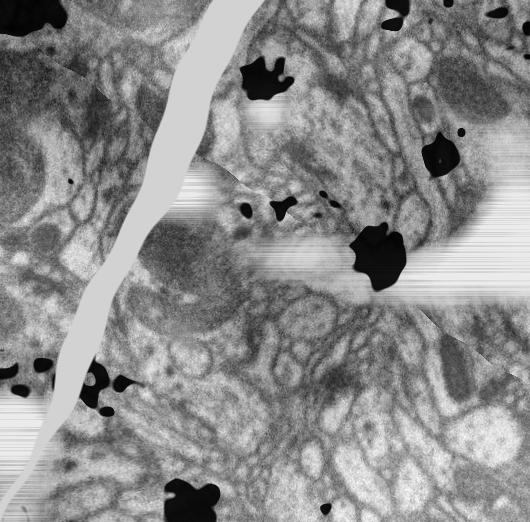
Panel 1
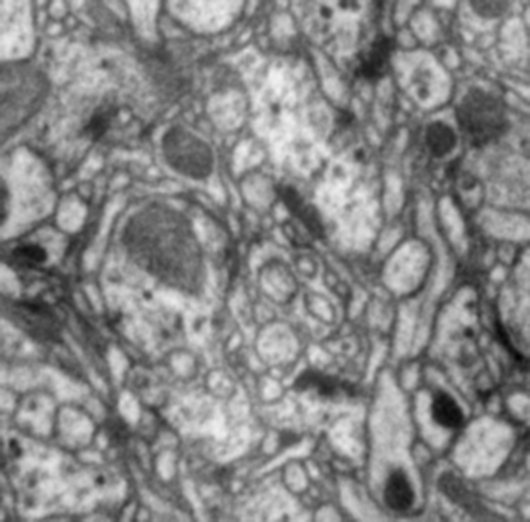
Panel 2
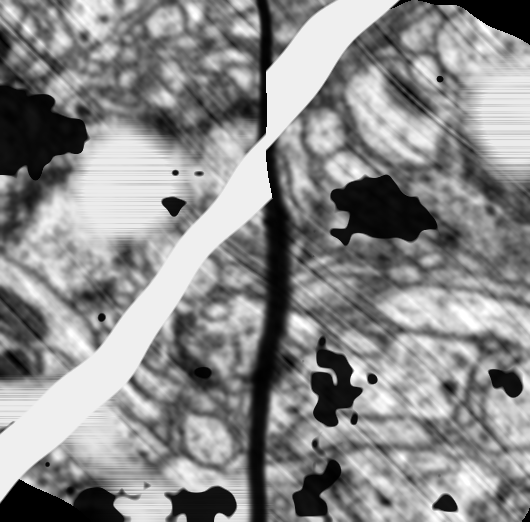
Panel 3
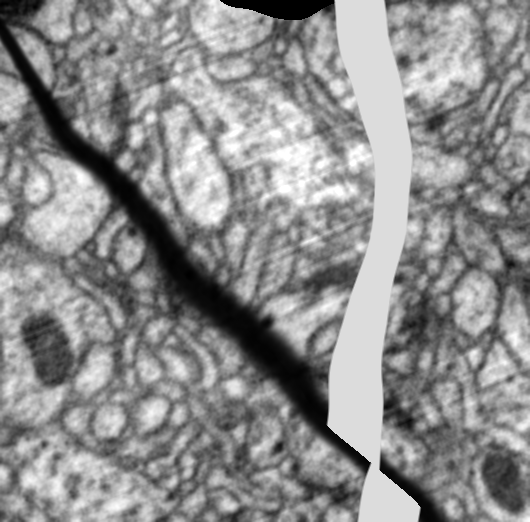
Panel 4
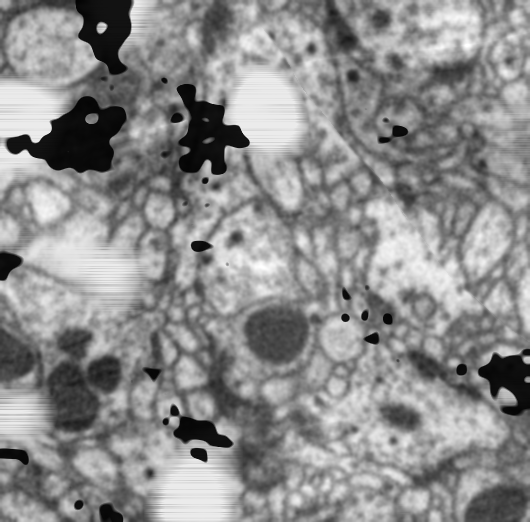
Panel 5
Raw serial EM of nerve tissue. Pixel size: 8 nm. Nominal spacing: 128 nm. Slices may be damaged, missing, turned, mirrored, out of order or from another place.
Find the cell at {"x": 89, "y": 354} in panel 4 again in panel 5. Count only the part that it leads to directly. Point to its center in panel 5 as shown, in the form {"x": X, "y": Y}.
{"x": 146, "y": 390}

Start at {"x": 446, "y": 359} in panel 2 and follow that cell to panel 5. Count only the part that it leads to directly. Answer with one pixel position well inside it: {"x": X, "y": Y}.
{"x": 497, "y": 306}

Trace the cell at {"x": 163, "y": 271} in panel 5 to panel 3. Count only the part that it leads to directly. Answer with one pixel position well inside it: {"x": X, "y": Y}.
{"x": 323, "y": 132}

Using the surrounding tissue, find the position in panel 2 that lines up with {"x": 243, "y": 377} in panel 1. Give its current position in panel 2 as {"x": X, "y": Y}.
{"x": 228, "y": 392}

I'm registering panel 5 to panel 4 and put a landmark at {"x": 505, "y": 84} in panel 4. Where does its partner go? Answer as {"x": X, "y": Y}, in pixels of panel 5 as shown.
{"x": 487, "y": 37}

